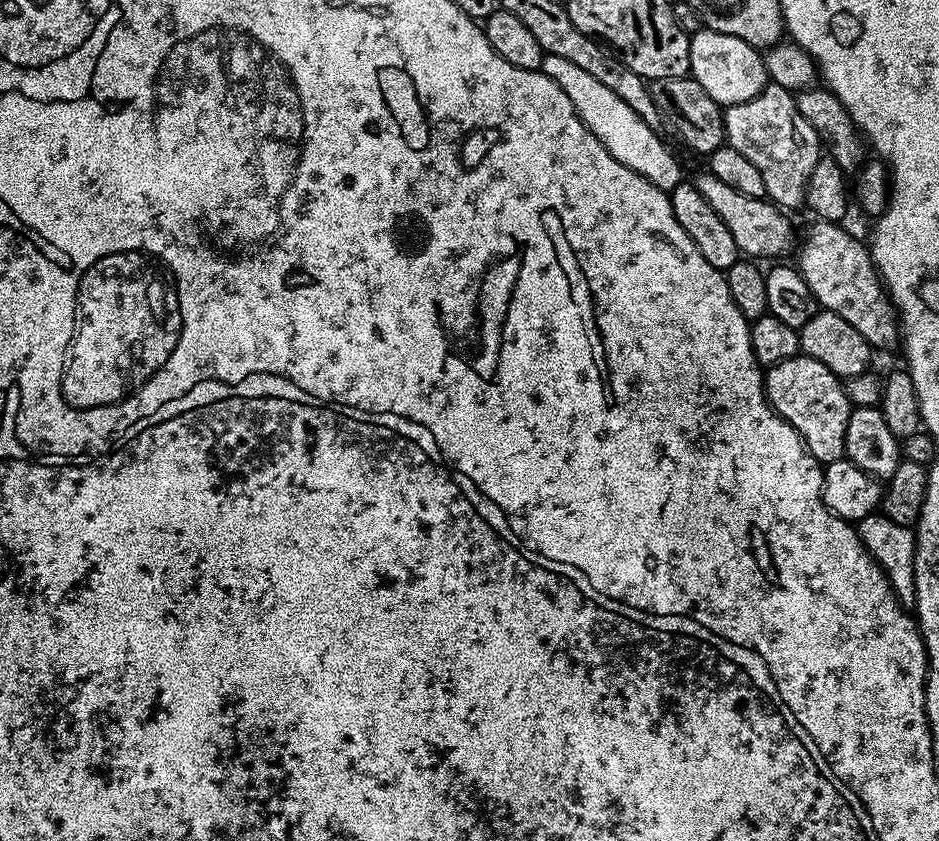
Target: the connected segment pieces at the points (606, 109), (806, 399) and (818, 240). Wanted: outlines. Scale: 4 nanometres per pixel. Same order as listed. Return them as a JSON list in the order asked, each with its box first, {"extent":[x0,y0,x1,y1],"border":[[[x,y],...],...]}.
[{"extent":[542,55,681,194],"border":[[[545,55],[542,70],[551,80],[558,82],[562,94],[570,98],[583,124],[598,138],[598,142],[602,142],[602,146],[606,146],[610,155],[622,162],[622,166],[642,174],[642,178],[669,194],[681,184],[680,164],[675,154],[660,141],[661,133],[650,130],[650,126],[646,126],[646,122],[642,122],[642,118],[638,118],[638,114],[634,114],[634,110],[630,110],[614,90],[602,86],[598,78],[586,74],[586,70],[574,66],[574,62],[566,62],[566,58]]]},{"extent":[764,354,853,465],"border":[[[803,354],[771,365],[764,378],[764,394],[772,409],[804,440],[804,445],[821,465],[845,459],[846,422],[853,405],[848,403],[841,377],[835,376],[822,362]]]},{"extent":[798,222,902,349],"border":[[[816,222],[813,225],[805,236],[803,233],[798,267],[817,305],[823,311],[838,314],[838,318],[846,318],[873,349],[892,348],[895,344],[897,347],[902,336],[898,313],[872,263],[869,245],[851,236],[840,224]]]}]

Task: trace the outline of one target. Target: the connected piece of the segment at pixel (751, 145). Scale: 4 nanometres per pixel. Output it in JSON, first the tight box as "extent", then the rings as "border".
{"extent":[722,82,822,210],"border":[[[770,82],[765,86],[764,91],[759,92],[754,98],[727,105],[722,115],[727,147],[738,150],[738,154],[754,162],[754,166],[758,166],[762,174],[762,182],[766,182],[765,197],[784,210],[801,207],[804,204],[804,187],[814,166],[820,161],[822,145],[818,134],[814,134],[814,126],[810,126],[810,122],[806,122],[806,118],[798,114],[795,95],[788,89]]]}

